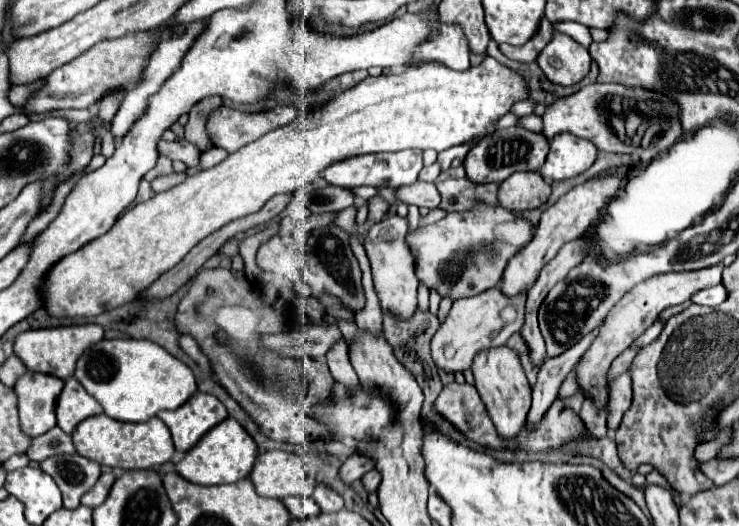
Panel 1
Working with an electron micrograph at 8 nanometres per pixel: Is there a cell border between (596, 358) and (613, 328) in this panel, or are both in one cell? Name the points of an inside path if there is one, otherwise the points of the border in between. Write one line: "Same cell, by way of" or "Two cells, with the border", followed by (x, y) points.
Same cell, by way of (600, 343)

